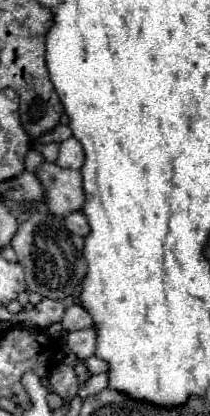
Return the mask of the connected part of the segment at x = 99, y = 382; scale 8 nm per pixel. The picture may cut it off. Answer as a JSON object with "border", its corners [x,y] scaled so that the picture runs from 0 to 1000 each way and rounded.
{"border":[[[462,899],[462,904],[424,904],[386,928],[376,928],[376,952],[386,962],[424,957],[424,952],[452,952],[462,942],[500,938],[510,933],[510,899]]]}

